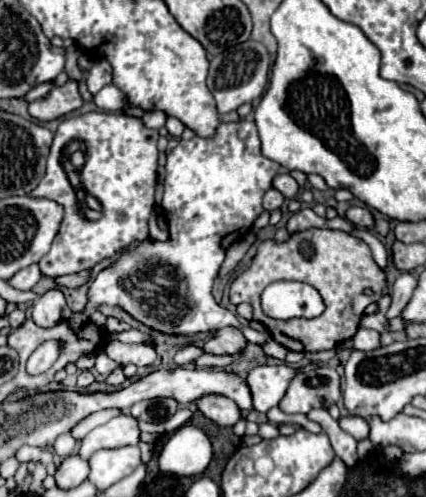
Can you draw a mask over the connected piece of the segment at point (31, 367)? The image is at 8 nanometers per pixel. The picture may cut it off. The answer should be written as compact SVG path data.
M48 341L48 343L42 343L28 359L28 373L30 375L38 375L38 373L44 373L46 369L52 367L52 363L60 357L60 351L64 351L64 345L60 341Z

